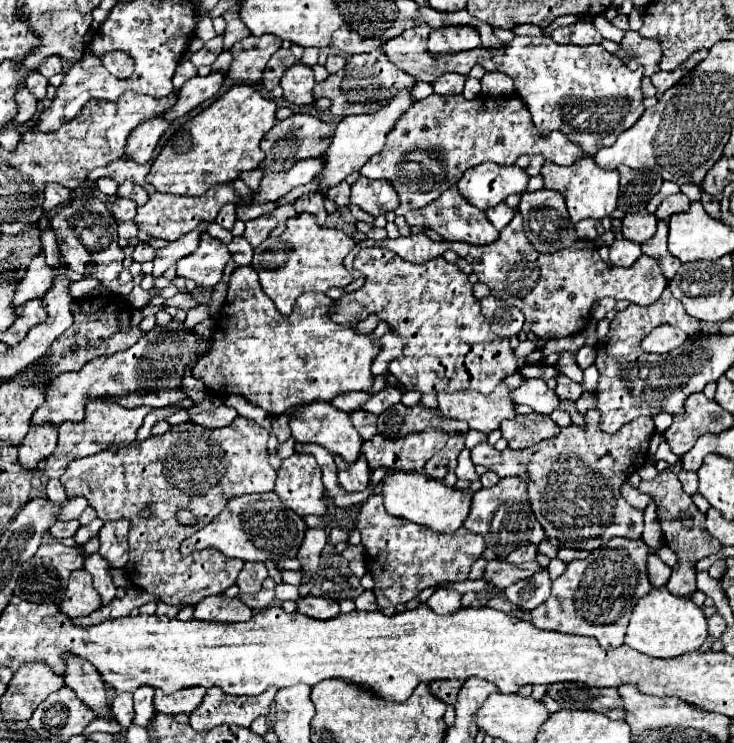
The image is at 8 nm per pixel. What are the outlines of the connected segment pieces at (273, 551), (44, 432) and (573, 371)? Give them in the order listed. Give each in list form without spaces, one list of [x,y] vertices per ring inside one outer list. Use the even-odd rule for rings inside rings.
[[[273,492],[265,494],[249,494],[241,498],[233,498],[225,510],[197,534],[187,538],[181,546],[183,554],[191,554],[203,548],[217,548],[225,556],[241,558],[245,562],[279,562],[283,558],[295,558],[297,550],[305,538],[305,522],[293,510],[287,510],[279,496]]]
[[[51,424],[31,426],[27,438],[19,446],[19,462],[27,470],[35,470],[41,460],[53,454],[57,444],[57,428]]]
[[[561,354],[561,360],[557,362],[557,368],[561,370],[561,374],[569,376],[575,382],[583,382],[583,372],[579,370],[579,366],[575,364],[575,354]]]

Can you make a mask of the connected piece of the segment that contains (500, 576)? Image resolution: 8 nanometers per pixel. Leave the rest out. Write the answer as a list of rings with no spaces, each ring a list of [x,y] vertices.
[[[491,560],[491,562],[487,562],[483,578],[487,582],[491,582],[493,586],[507,588],[507,586],[519,582],[519,580],[531,578],[539,570],[541,570],[541,566],[535,560],[533,562],[523,562],[519,566],[509,566],[505,560]]]

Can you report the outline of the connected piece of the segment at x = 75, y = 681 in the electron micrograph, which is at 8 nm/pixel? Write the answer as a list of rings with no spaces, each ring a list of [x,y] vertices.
[[[77,656],[67,658],[65,684],[81,698],[83,704],[87,704],[95,712],[95,716],[107,718],[111,714],[105,684],[99,678],[99,672],[87,660]]]

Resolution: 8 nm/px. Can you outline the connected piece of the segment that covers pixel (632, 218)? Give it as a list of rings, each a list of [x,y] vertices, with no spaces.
[[[627,214],[623,218],[621,234],[623,238],[635,244],[643,244],[655,234],[655,226],[657,226],[657,218],[653,214]]]

